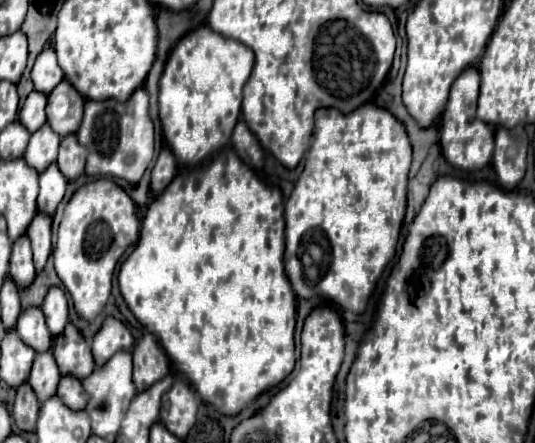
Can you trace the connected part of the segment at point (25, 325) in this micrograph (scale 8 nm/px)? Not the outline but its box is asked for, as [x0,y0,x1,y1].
[16,306,52,352]

